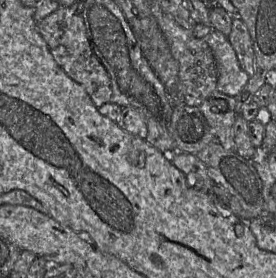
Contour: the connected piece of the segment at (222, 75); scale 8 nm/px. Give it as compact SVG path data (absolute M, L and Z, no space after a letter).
M212 30L205 38L217 64L217 90L236 97L247 84L250 76L241 68L236 52L228 38Z

